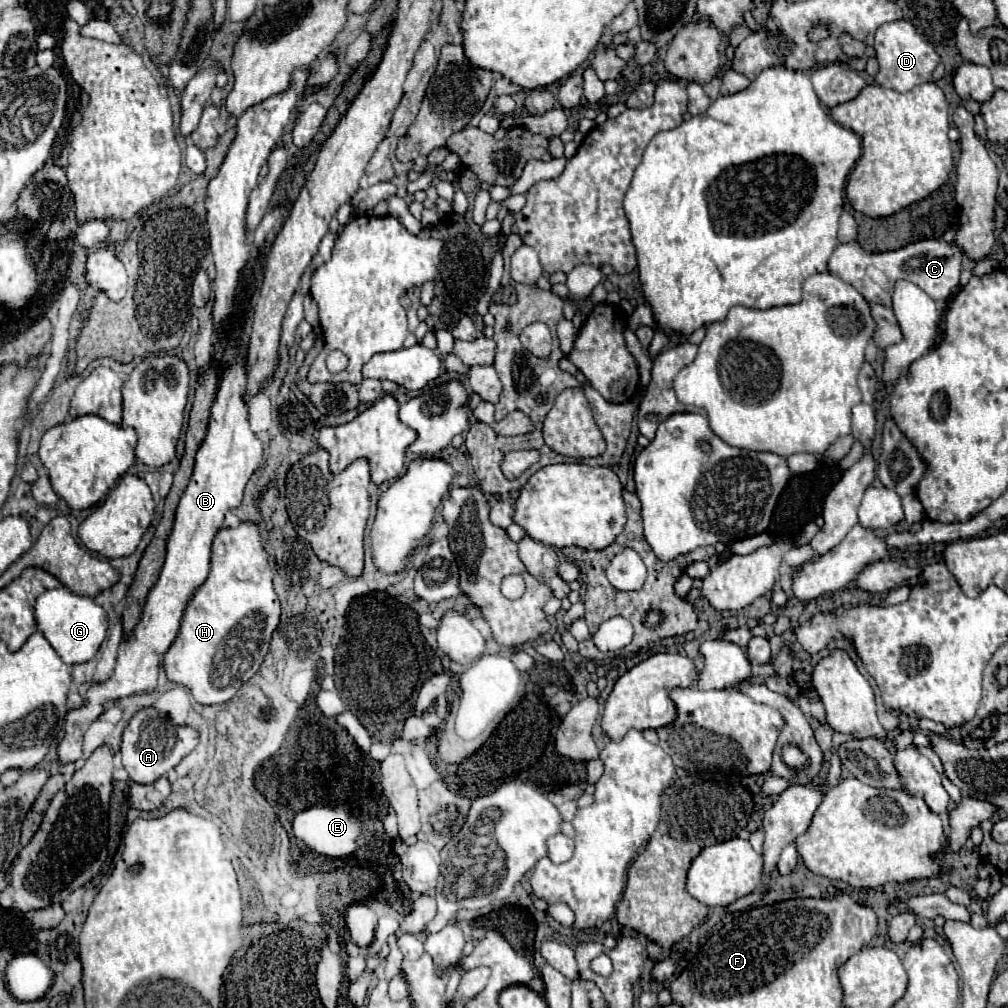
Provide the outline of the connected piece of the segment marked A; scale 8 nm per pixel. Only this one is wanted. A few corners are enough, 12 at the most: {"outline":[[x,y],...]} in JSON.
{"outline":[[154,707],[122,735],[122,763],[134,783],[152,785],[198,743]]}

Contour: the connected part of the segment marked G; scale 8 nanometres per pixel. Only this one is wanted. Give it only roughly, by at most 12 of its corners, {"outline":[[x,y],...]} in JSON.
{"outline":[[68,587],[36,599],[36,627],[68,665],[94,659],[108,615]]}

